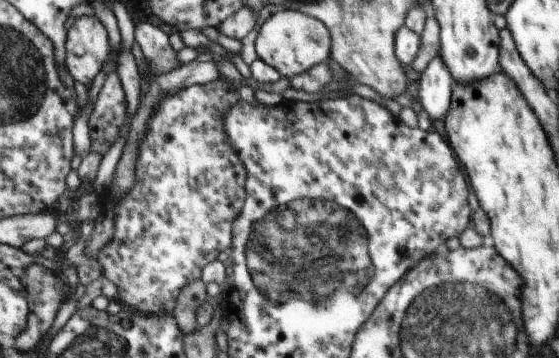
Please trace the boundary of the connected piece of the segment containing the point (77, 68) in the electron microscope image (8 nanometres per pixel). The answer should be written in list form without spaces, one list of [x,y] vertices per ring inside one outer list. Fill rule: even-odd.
[[[80,16],[67,32],[65,65],[75,82],[92,83],[110,58],[111,44],[99,18]]]

